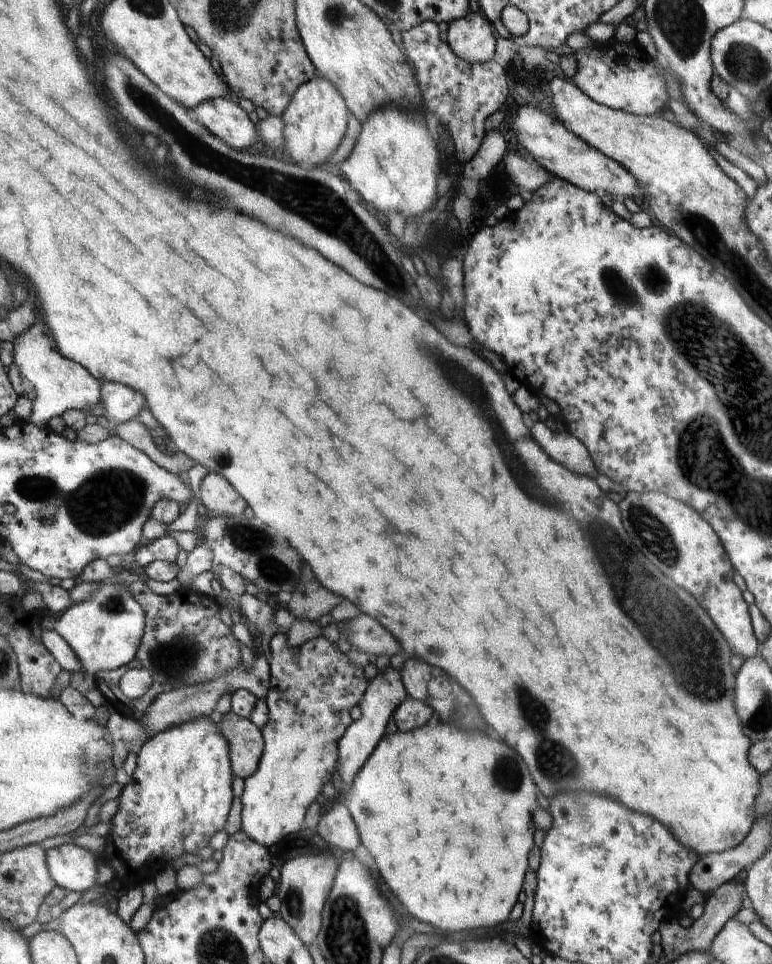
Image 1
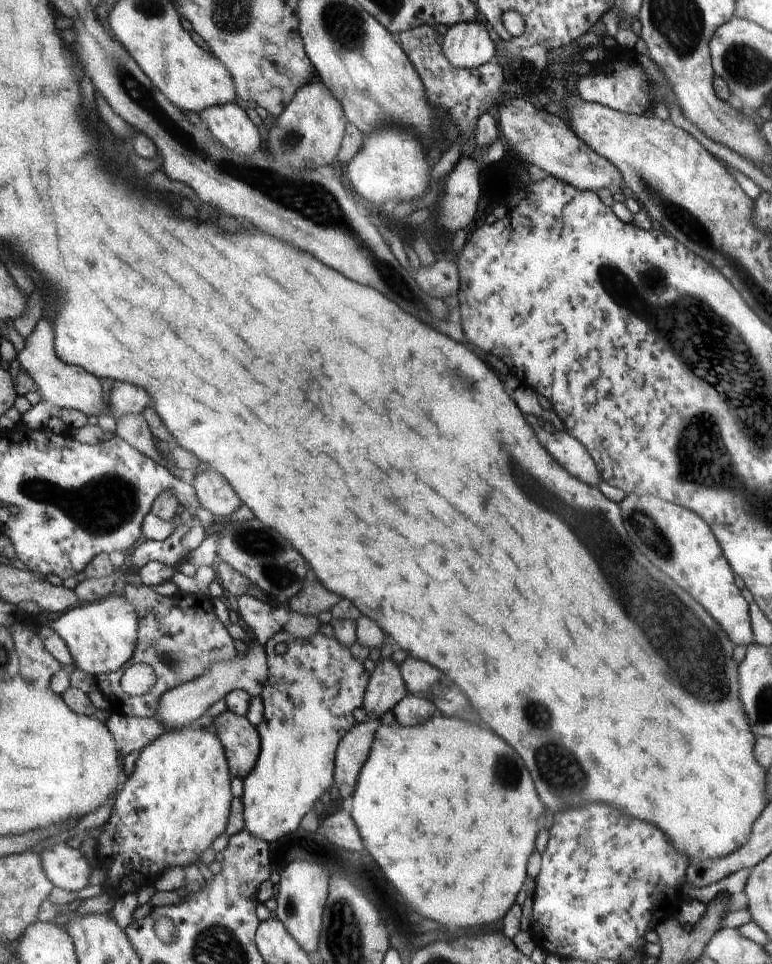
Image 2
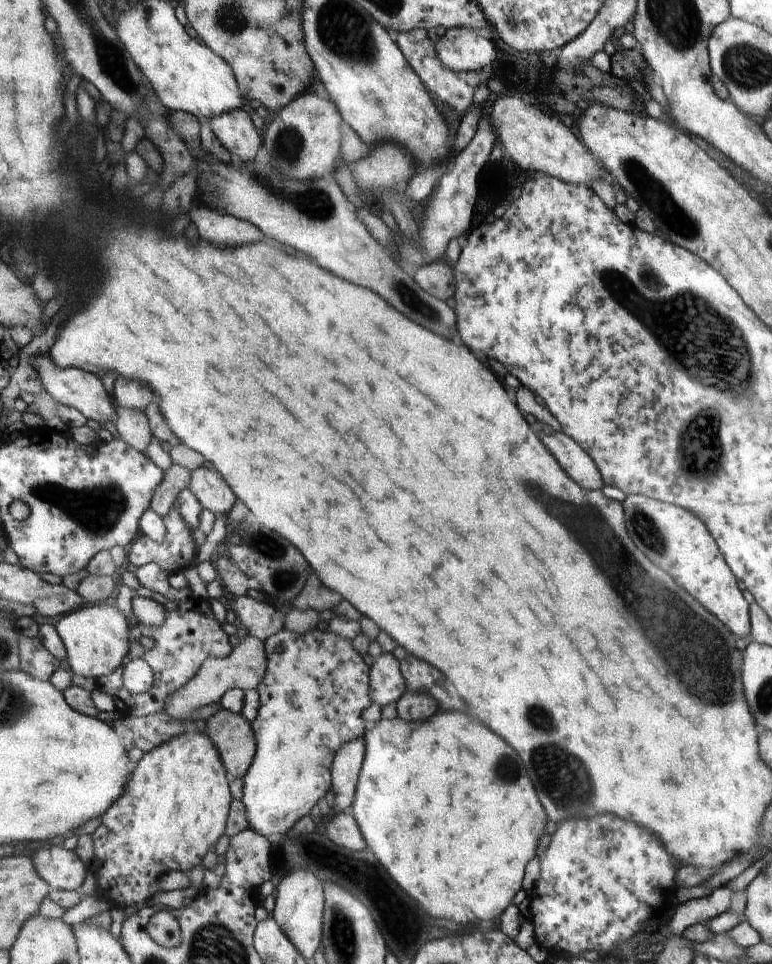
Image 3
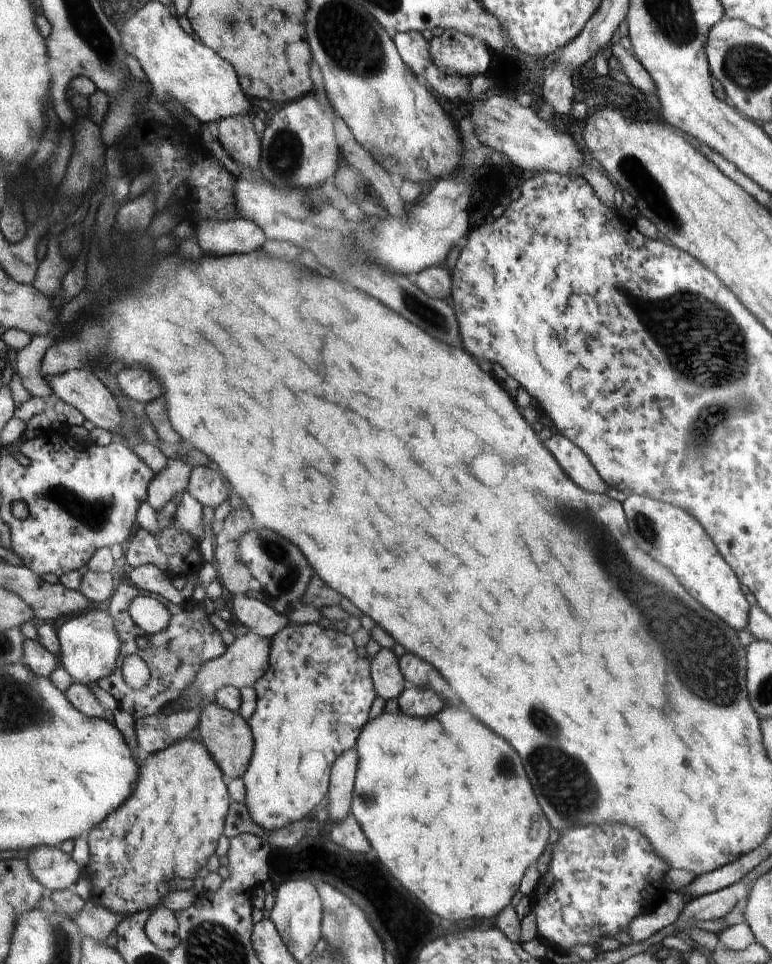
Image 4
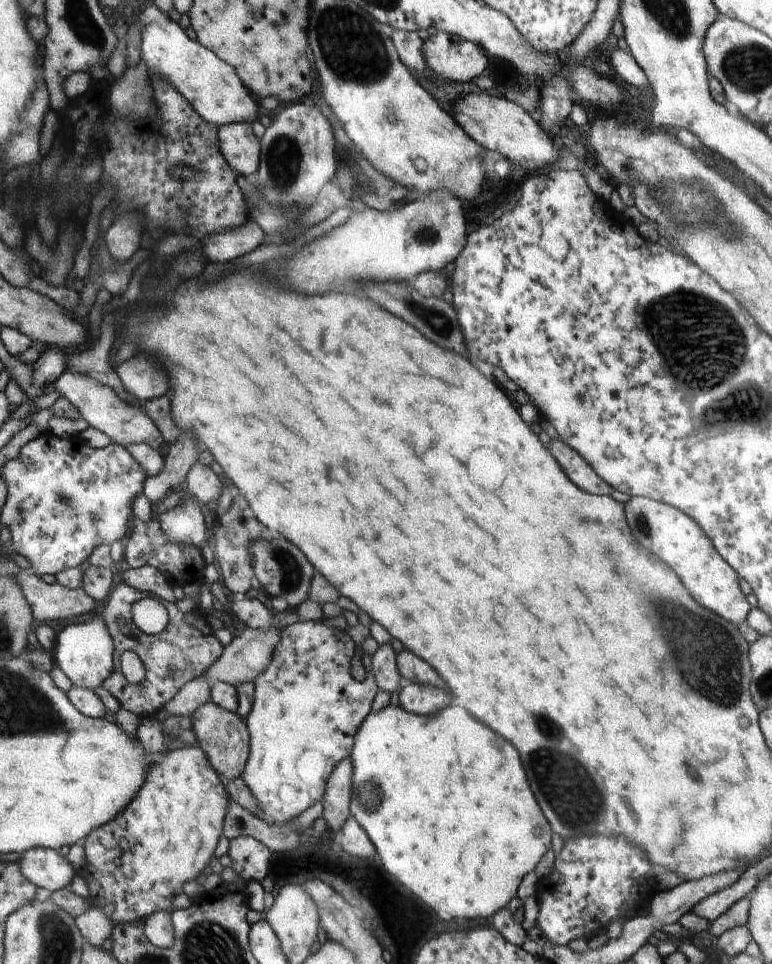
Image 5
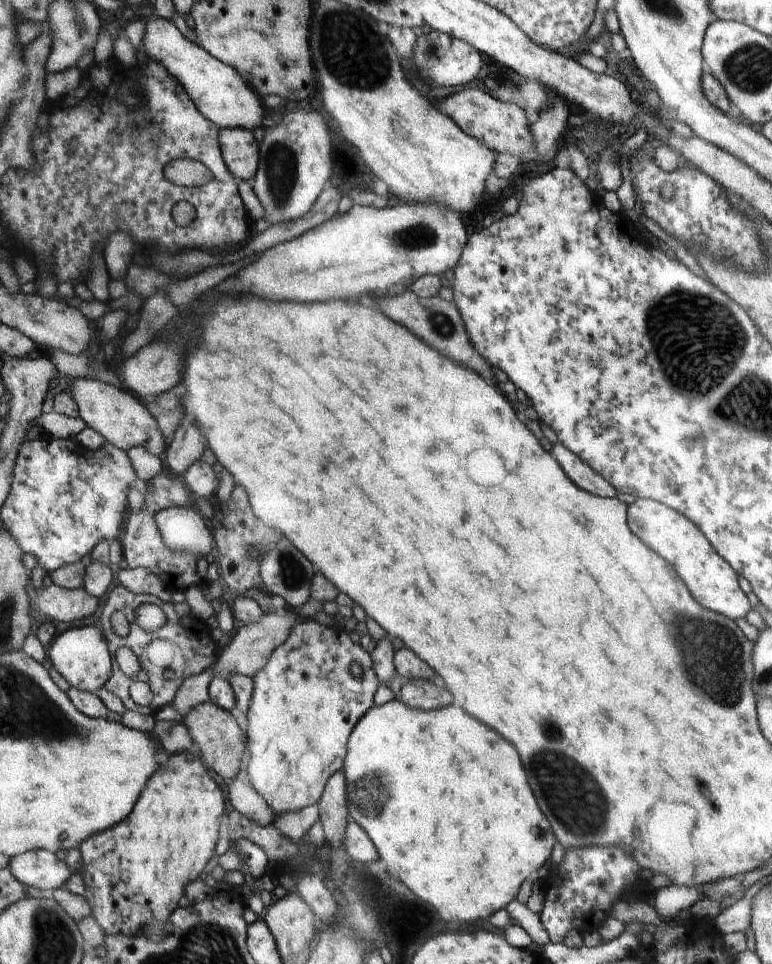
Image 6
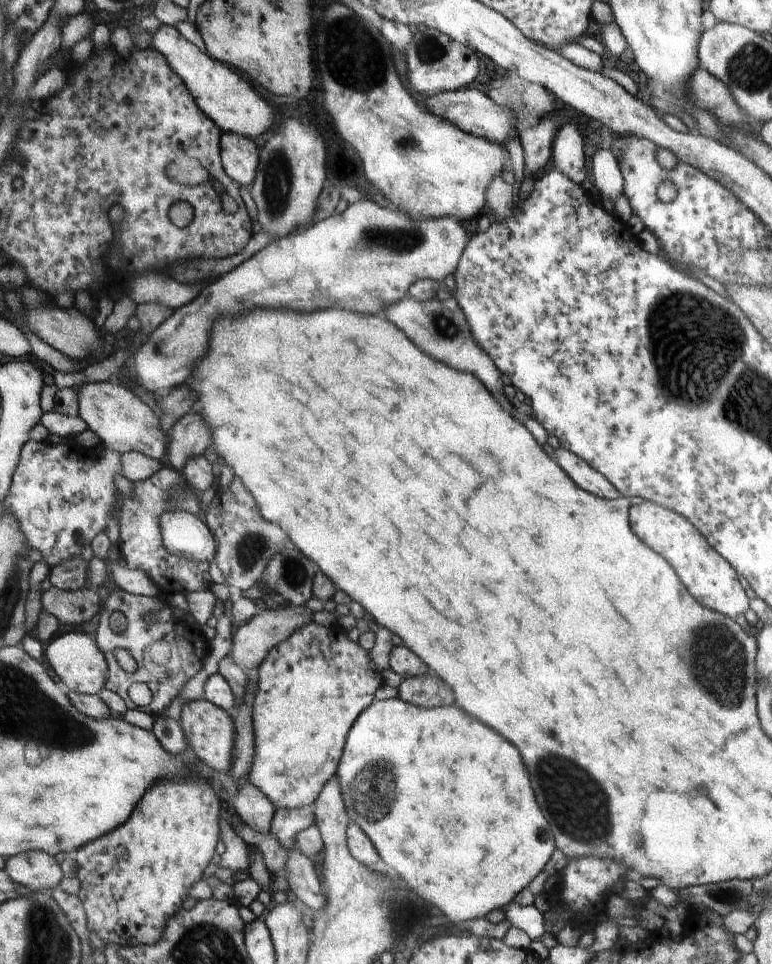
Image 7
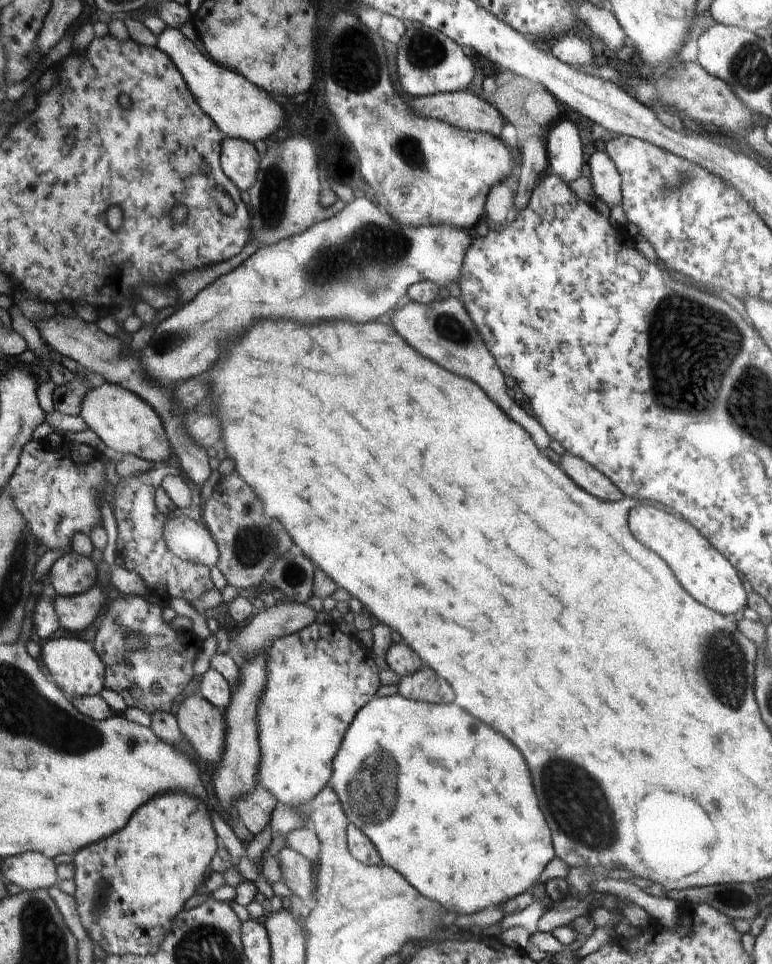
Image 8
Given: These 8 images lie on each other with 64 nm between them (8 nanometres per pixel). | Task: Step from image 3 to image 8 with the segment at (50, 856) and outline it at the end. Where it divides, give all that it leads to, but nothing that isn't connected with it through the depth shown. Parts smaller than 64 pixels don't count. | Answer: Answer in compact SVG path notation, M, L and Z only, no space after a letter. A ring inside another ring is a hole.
M31 851L4 859L3 875L24 891L52 889L58 884L58 864L46 854Z

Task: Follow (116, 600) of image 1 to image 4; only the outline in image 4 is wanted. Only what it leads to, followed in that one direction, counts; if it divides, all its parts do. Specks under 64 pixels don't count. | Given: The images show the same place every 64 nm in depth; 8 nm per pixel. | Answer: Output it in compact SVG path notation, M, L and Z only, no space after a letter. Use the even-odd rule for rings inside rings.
M110 609L92 610L82 616L74 616L64 623L59 630L62 641L61 664L85 685L98 685L104 678L108 678L118 668L124 642L118 632L118 622L112 616Z

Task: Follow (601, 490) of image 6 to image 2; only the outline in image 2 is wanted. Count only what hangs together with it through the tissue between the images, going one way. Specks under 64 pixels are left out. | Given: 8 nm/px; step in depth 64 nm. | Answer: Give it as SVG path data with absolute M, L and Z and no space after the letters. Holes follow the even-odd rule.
M539 423L535 427L534 434L537 434L542 446L573 475L573 478L578 478L578 480L586 478L586 482L590 482L590 486L596 486L602 482L601 473L596 468L597 463L576 437L565 430L550 434L540 425Z

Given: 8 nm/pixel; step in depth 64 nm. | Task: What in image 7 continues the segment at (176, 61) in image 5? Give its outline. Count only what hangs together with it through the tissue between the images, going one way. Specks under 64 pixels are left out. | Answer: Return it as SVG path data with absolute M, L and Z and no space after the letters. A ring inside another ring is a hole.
M162 24L153 36L154 49L160 50L168 58L170 66L184 80L201 110L225 133L237 133L249 138L269 134L269 128L274 120L274 108L258 96L254 86L236 68L200 50L196 44L187 40L184 34L180 35L180 30L176 26Z

